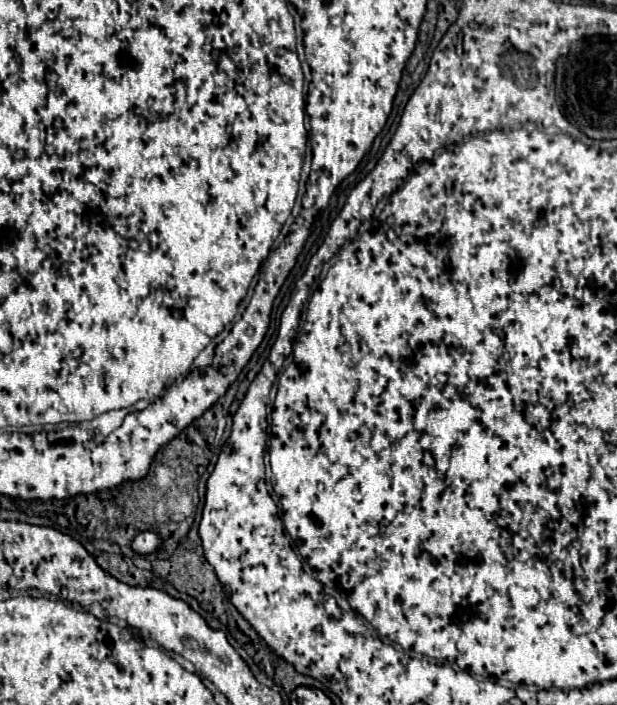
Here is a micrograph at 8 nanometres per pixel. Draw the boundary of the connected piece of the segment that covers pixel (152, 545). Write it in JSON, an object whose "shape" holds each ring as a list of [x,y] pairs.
{"shape":[[[146,531],[146,533],[140,533],[134,543],[132,543],[132,549],[140,555],[148,555],[152,551],[156,551],[160,547],[160,537],[152,531]]]}

